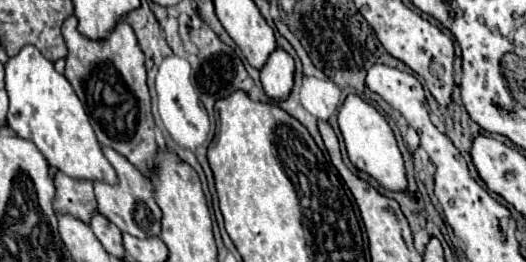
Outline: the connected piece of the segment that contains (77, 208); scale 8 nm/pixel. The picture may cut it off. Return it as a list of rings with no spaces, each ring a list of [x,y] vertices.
[[[61,171],[55,173],[53,183],[55,183],[53,209],[57,213],[71,213],[79,217],[83,223],[89,223],[93,211],[97,209],[93,183],[87,179],[71,179]]]

